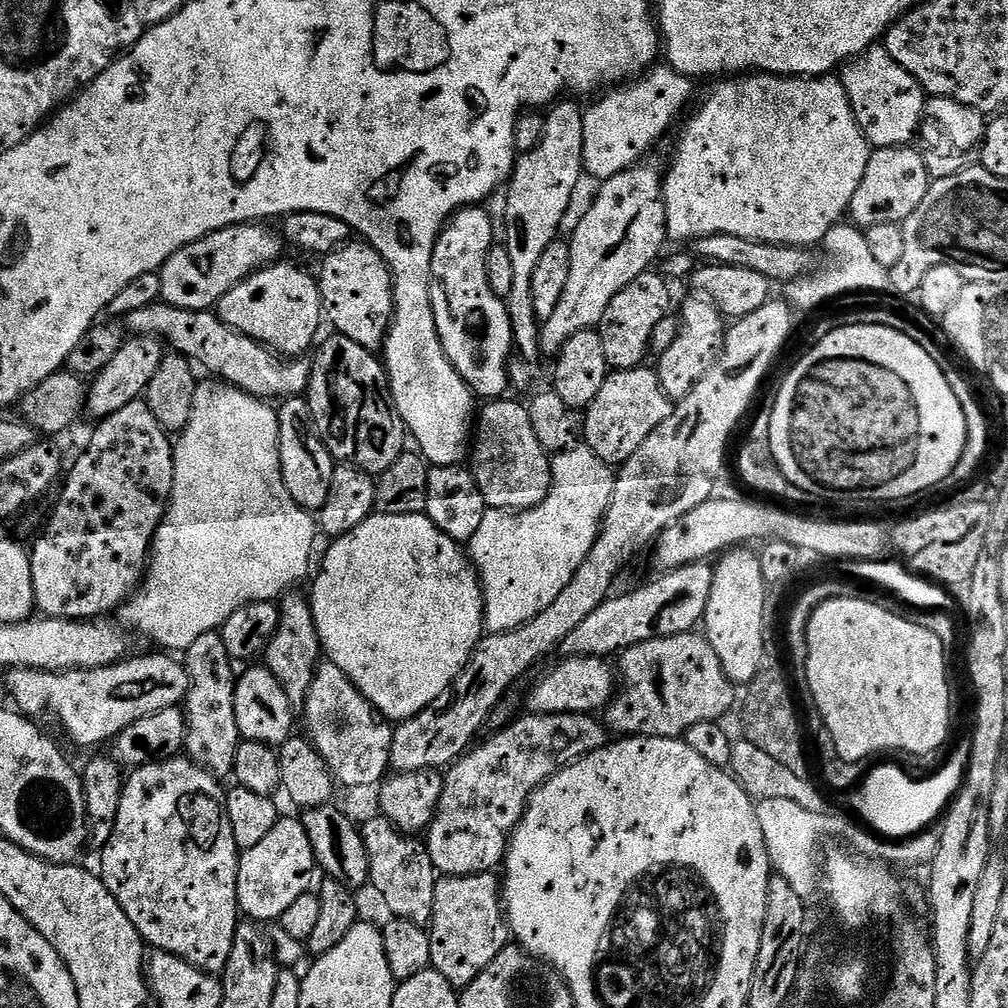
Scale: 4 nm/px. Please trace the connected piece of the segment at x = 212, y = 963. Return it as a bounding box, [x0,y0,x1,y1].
[98,758,241,974]

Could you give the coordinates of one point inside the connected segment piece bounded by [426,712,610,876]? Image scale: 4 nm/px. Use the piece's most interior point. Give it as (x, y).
(485, 793)

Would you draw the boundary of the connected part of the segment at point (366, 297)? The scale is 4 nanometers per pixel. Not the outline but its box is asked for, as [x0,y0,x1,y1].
[318,242,392,350]

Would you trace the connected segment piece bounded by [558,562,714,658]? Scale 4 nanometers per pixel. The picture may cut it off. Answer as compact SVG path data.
M708 562L687 564L673 572L662 572L653 575L653 577L649 584L644 584L641 588L634 589L633 592L624 592L621 596L609 595L608 599L603 600L598 606L598 610L592 611L587 616L586 622L574 626L574 630L570 630L570 634L566 634L566 638L559 644L559 651L564 651L565 657L598 656L612 658L638 642L650 642L654 638L666 638L674 634L693 631L703 621L706 606L710 602L710 590L714 586L713 565Z

